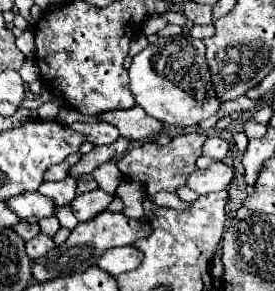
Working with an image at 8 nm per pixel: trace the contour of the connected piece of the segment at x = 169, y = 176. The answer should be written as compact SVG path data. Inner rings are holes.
M183 134L175 136L167 146L157 146L155 142L145 142L141 146L131 148L121 160L119 160L119 170L127 180L139 180L147 194L153 196L161 190L175 192L179 186L185 186L187 178L191 172L195 172L195 160L201 156L201 146L205 144L207 136L205 134Z

